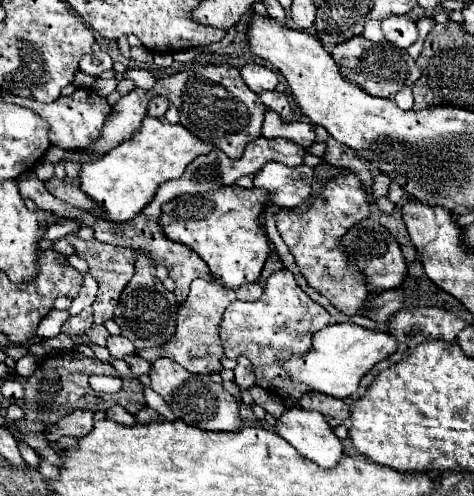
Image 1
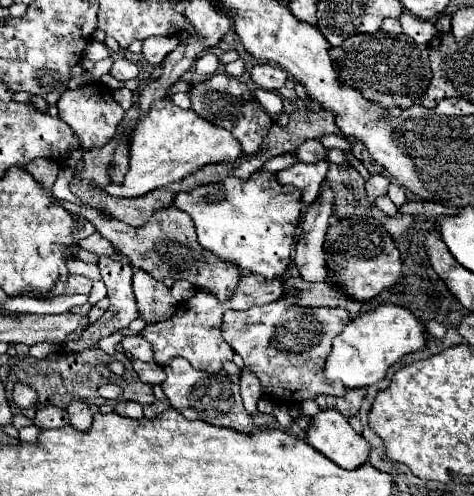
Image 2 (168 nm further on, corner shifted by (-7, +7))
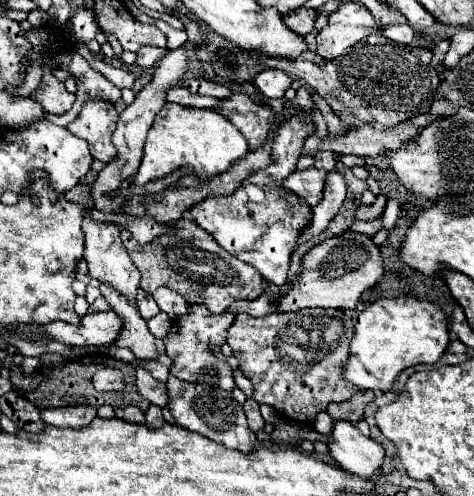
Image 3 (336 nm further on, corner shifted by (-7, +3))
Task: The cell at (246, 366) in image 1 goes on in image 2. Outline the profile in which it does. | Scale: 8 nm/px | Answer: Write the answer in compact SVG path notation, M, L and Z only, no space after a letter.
M243 369L243 375L241 375L241 397L243 397L243 403L245 403L245 409L249 415L255 415L257 413L257 401L261 399L261 385L259 385L259 379L255 375L251 375L249 369Z

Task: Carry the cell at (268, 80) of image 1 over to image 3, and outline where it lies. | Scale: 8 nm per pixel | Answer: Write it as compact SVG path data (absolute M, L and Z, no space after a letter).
M267 69L255 77L255 87L269 99L281 99L291 87L291 77L279 69Z

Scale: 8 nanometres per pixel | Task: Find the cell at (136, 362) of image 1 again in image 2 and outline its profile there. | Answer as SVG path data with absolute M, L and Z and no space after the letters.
M133 361L133 369L139 375L143 383L149 385L161 385L165 381L165 371L157 363L143 363L143 361Z

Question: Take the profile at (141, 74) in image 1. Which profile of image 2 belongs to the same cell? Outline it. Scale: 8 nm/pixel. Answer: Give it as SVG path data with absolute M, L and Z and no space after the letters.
M171 99L155 101L145 119L131 133L129 171L123 185L109 183L105 189L115 197L141 197L153 189L181 181L205 165L235 163L243 155L241 143L223 127L201 119L193 109L181 109Z

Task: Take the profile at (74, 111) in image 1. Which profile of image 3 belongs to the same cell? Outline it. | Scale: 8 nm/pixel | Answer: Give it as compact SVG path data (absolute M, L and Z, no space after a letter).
M91 99L83 103L79 115L75 121L67 125L67 129L85 139L89 143L91 155L103 163L109 163L115 157L115 147L111 143L111 135L117 125L117 111L113 103L101 101L101 99Z

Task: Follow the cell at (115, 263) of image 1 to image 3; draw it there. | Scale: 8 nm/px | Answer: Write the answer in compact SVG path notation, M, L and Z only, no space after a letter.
M101 285L101 295L109 301L111 311L119 313L123 317L123 329L119 331L119 337L115 339L115 347L127 347L135 353L135 361L139 359L155 359L155 337L149 333L147 323L139 317L137 307L127 301L127 297L121 297L117 289L111 289L111 285Z

